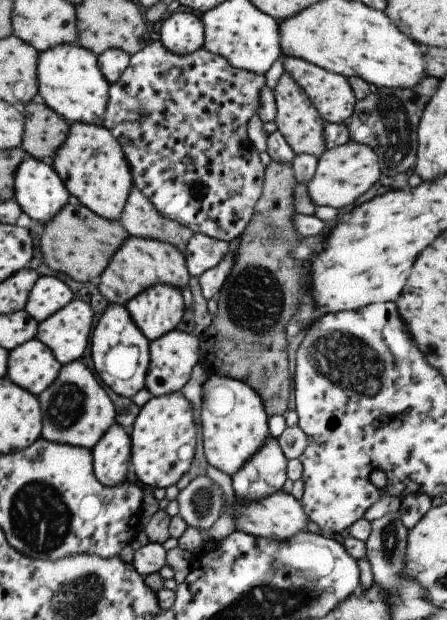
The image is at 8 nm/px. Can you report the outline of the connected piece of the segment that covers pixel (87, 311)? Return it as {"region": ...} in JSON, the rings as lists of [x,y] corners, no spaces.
{"region":[[[73,299],[47,320],[38,323],[34,339],[41,341],[63,366],[82,356],[91,333],[91,323],[91,307],[79,299]]]}

